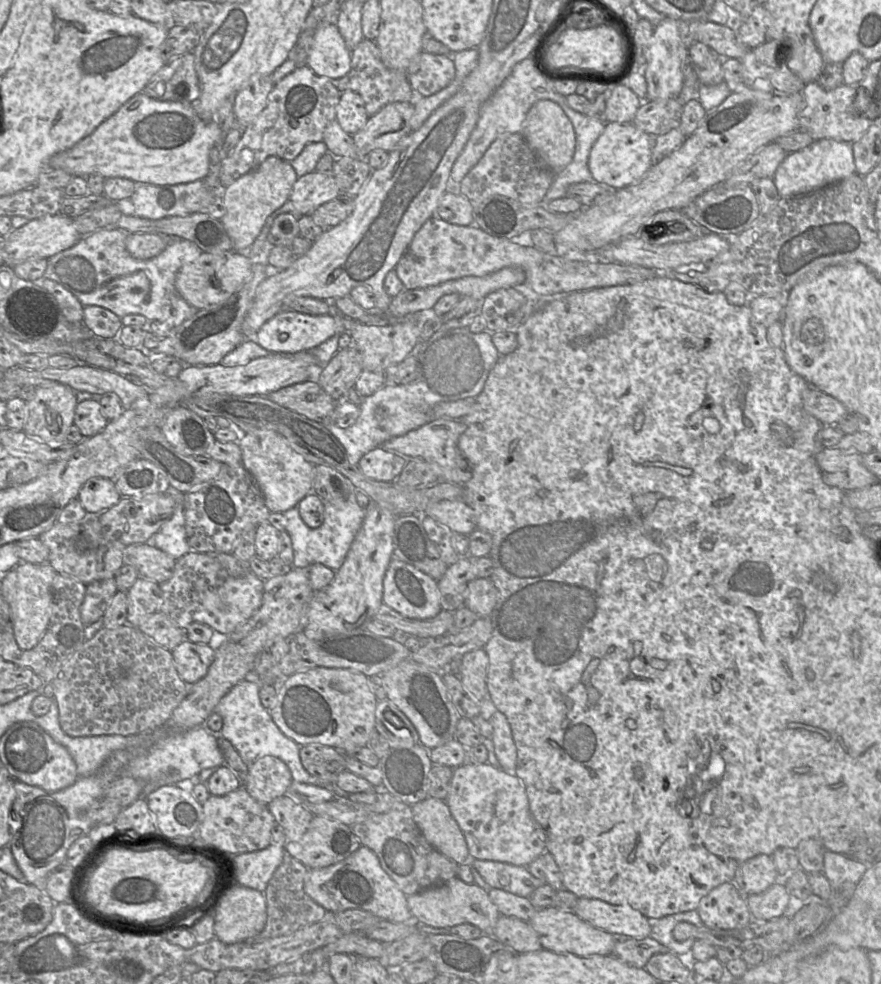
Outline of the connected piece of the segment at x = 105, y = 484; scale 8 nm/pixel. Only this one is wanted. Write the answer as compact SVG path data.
M90 478L83 484L77 496L87 513L106 511L121 498L113 480L107 478Z

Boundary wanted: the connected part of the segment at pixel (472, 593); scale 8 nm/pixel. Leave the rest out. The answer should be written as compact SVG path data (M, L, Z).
M475 578L468 585L465 606L478 617L489 617L497 598L498 590L491 578Z

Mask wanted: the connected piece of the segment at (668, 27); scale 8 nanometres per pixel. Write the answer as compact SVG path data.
M665 17L655 26L648 50L648 61L643 68L643 75L647 82L646 100L668 99L679 95L684 83L681 61L684 59L685 54L688 54L688 52L681 41L680 23Z

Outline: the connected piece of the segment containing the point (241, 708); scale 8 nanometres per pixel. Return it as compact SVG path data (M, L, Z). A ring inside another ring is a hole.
M251 677L242 680L229 690L214 710L223 720L222 729L217 734L231 742L249 767L259 758L275 756L288 766L293 781L321 786L330 791L334 790L339 796L346 797L349 793L333 783L321 782L306 771L300 760L299 751L301 746L285 736L274 723L270 711L260 701L259 690L260 684Z

